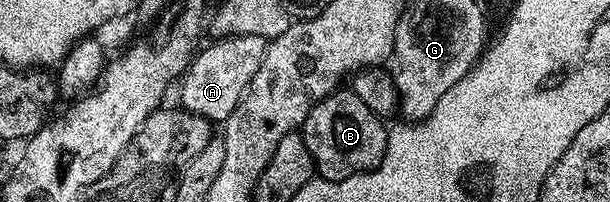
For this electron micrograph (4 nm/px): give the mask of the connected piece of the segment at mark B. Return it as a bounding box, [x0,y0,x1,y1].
[300,88,388,182]

